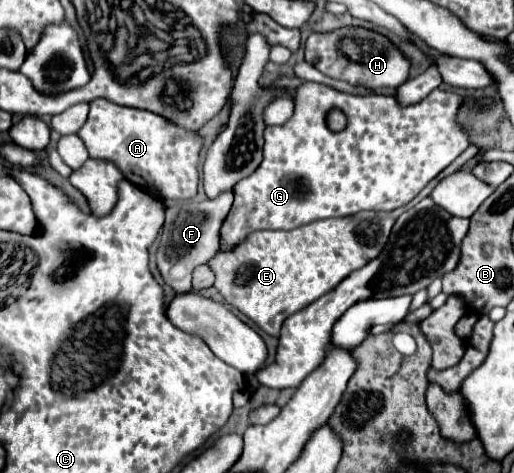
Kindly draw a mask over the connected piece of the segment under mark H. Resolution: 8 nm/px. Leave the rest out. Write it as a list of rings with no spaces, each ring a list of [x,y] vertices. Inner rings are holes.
[[[340,28],[328,34],[310,34],[306,40],[306,62],[328,78],[344,80],[352,86],[362,86],[368,90],[398,88],[408,80],[410,68],[410,62],[392,46],[388,38],[364,28]],[[340,48],[354,48],[354,60],[348,58]]]

